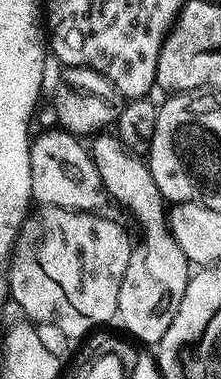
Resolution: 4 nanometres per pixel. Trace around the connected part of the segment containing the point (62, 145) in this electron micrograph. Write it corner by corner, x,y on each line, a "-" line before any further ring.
57,129
43,131
39,137
32,138
31,191
33,201
38,206
54,205
64,209
75,209
78,213
101,211
107,202
107,194
101,183
101,176
93,162
92,152
80,145
74,134

